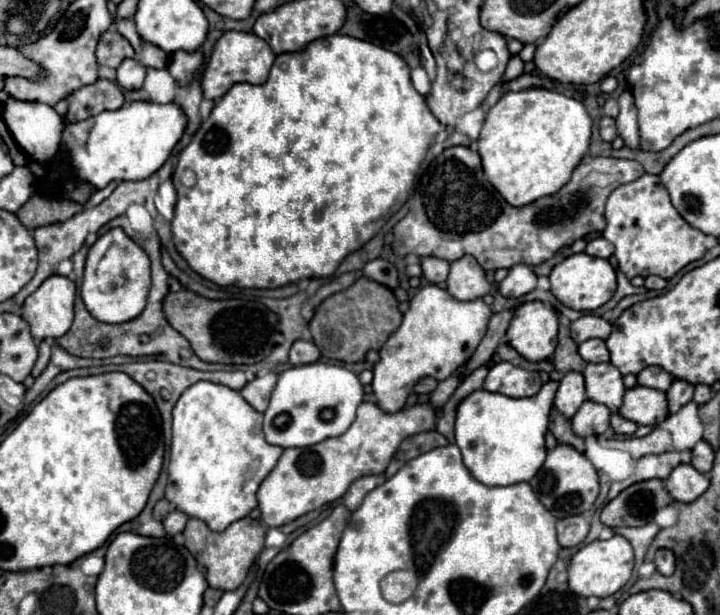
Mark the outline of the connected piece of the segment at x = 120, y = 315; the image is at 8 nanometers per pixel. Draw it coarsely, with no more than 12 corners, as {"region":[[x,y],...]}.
{"region":[[122,231],[90,247],[80,296],[102,323],[144,311],[150,259]]}

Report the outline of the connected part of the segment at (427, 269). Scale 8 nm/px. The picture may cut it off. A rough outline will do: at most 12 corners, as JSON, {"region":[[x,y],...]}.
{"region":[[438,257],[420,261],[424,277],[442,285],[448,277],[450,263]]}

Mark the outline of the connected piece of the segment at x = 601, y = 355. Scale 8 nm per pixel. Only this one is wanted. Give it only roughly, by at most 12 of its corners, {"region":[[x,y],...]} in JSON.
{"region":[[602,339],[580,343],[586,363],[602,363],[610,357]]}

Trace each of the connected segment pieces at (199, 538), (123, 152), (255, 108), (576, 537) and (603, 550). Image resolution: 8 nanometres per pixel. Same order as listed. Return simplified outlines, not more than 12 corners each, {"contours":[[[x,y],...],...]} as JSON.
{"contours":[[[190,519],[184,547],[210,587],[242,585],[264,549],[264,521],[216,533]],[[176,103],[66,125],[56,155],[104,189],[148,179],[184,135]],[[348,35],[238,83],[180,153],[216,285],[330,277],[442,131]],[[582,515],[556,523],[558,543],[576,547],[586,539],[590,525]],[[614,535],[578,549],[568,585],[610,597],[634,567],[632,545]]]}

